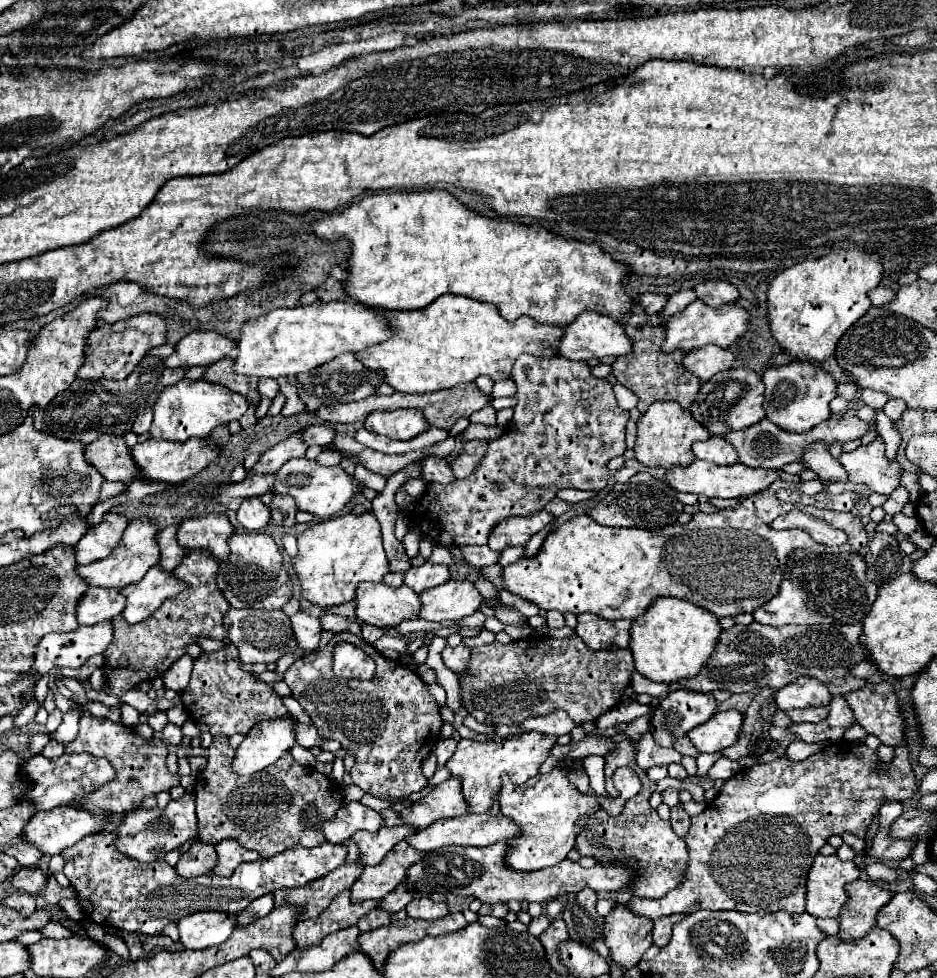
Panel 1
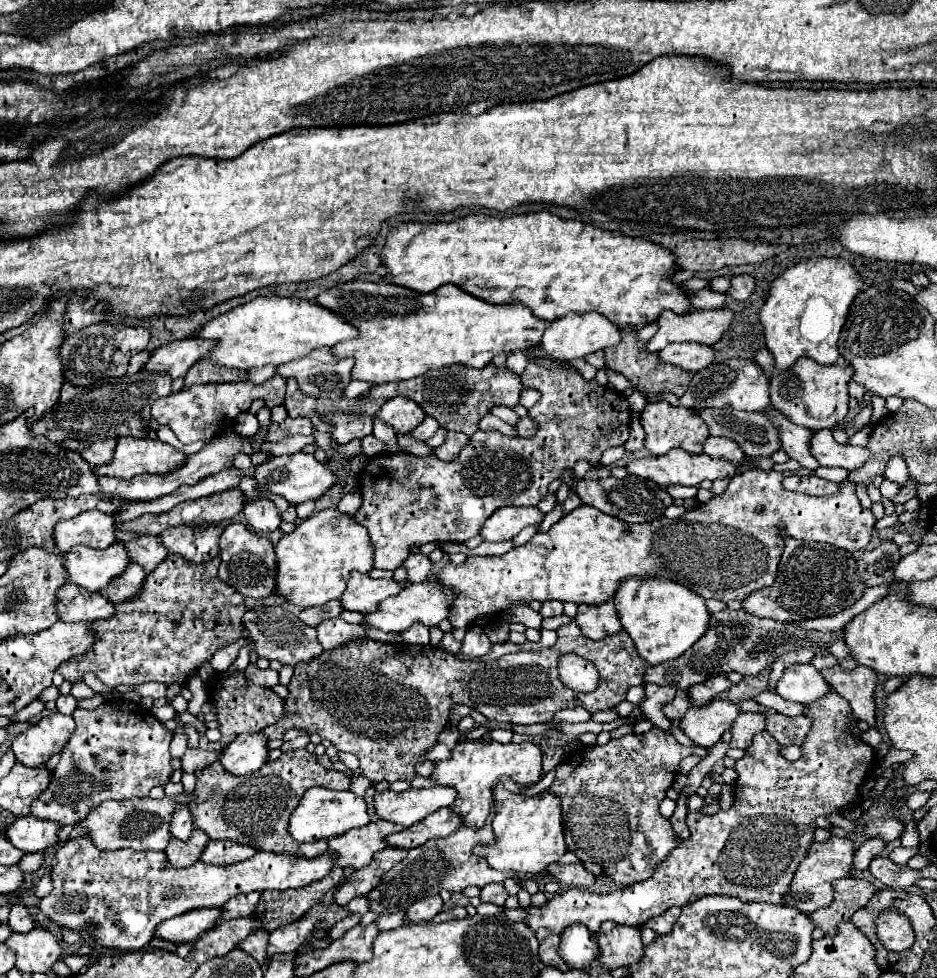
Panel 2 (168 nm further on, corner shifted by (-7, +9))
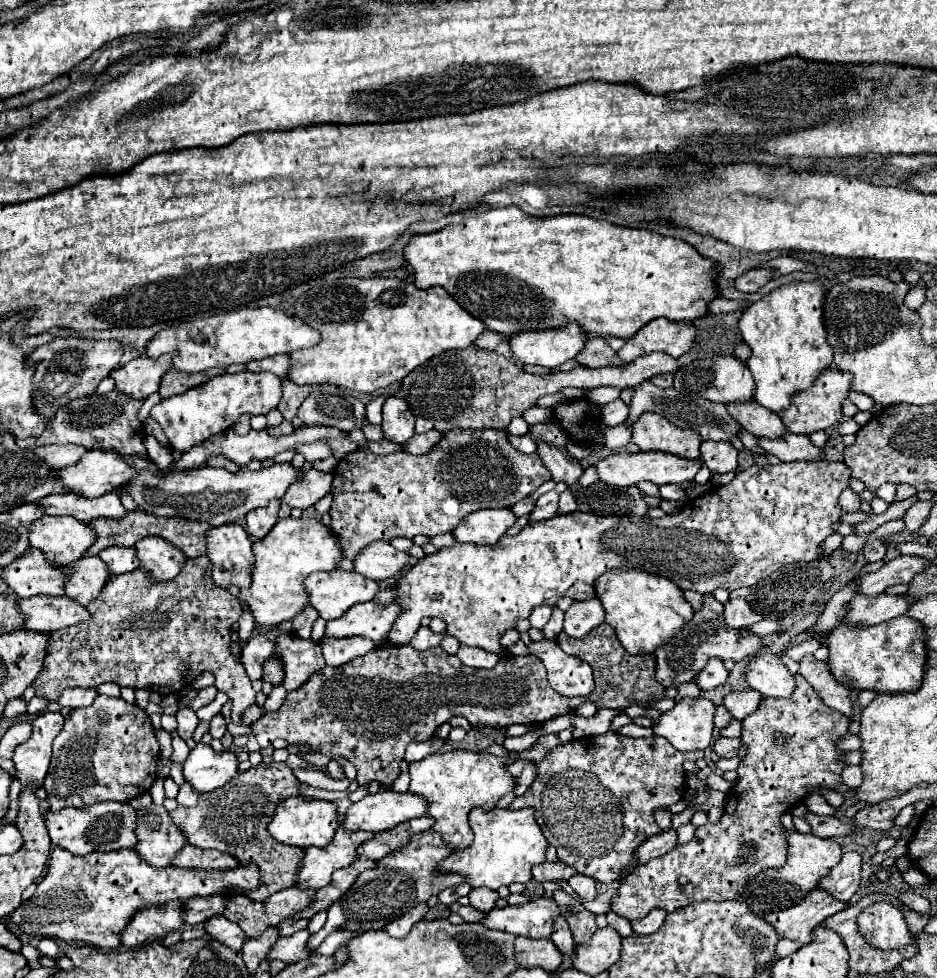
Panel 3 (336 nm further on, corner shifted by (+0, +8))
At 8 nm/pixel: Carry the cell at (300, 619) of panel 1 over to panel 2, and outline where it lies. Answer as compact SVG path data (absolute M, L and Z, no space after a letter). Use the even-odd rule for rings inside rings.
M333 618L317 626L317 640L323 646L323 650L331 652L353 640L367 640L367 634L365 628L359 624L347 624L341 618Z

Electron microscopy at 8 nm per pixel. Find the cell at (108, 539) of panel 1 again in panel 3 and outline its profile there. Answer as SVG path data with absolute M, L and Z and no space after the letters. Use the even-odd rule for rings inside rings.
M50 517L32 523L30 545L40 549L52 563L70 565L86 555L96 541L94 529L76 517Z

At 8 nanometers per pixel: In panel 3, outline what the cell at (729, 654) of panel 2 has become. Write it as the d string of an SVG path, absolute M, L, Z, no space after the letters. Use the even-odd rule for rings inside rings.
M704 595L704 607L688 621L680 633L668 641L664 647L656 649L656 681L662 687L676 687L680 683L694 681L694 677L706 667L706 663L714 657L718 659L732 659L732 661L746 661L756 657L764 647L760 635L750 633L748 629L734 629L724 623L724 609L712 597Z

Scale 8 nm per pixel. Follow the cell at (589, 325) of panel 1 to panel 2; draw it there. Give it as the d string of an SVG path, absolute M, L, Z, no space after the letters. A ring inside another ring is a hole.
M587 312L587 314L567 314L559 320L553 320L545 328L539 346L549 358L561 360L561 362L571 362L575 358L583 358L583 356L603 350L607 346L619 344L619 340L621 340L621 336L619 336L619 328L615 324L611 324L599 312Z

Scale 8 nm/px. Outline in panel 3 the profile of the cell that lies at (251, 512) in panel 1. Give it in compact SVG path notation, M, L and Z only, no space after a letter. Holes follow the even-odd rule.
M272 501L272 505L268 507L260 507L254 509L252 513L246 515L246 533L262 539L268 535L268 531L272 529L272 525L278 521L278 509L280 509L280 501Z

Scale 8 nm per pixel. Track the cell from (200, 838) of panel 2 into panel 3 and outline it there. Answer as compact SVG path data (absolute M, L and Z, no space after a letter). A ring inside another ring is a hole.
M148 805L140 809L138 821L138 845L136 853L154 867L168 867L172 859L188 845L184 833L172 823L168 811L162 805Z

